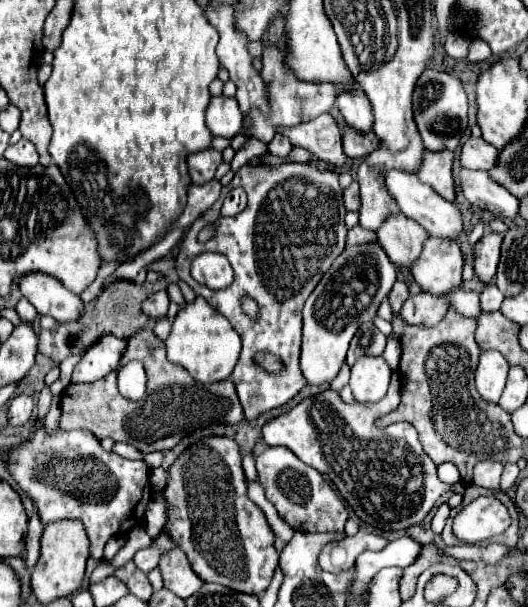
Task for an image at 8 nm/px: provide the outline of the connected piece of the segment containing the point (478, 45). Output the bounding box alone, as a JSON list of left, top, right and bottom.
[466,39,492,63]

